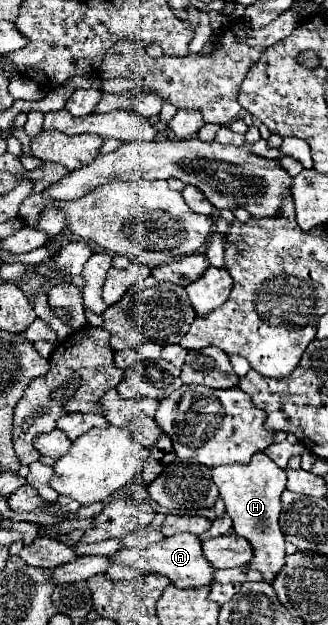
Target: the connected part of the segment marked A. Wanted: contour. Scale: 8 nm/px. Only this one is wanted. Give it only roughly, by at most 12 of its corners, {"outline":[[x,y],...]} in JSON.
{"outline":[[174,534],[110,556],[108,580],[164,574],[178,588],[212,584],[198,536]]}

